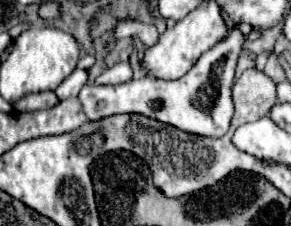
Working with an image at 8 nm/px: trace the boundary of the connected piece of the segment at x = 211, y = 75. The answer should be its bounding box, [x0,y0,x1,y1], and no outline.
[78,27,244,139]

